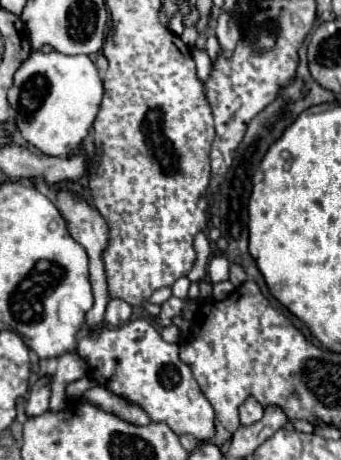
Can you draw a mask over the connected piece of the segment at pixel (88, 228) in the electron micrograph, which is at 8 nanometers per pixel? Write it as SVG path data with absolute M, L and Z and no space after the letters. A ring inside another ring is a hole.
M59 191L57 195L57 207L61 211L61 215L67 219L67 225L69 225L69 233L71 237L81 243L89 255L89 273L91 273L91 285L93 285L93 295L95 295L95 305L93 309L87 313L87 329L97 329L101 327L105 321L105 307L107 307L107 279L105 279L105 267L103 267L103 261L101 261L101 253L107 245L107 225L103 221L103 217L97 213L97 209L93 209L93 205L87 205L79 195L73 195L69 191Z

